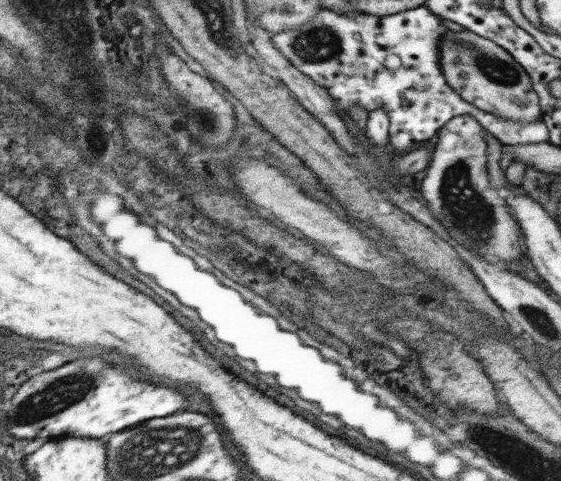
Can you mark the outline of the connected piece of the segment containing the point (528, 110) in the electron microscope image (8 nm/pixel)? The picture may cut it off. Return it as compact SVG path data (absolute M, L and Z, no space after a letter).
M447 30L440 43L440 64L443 75L447 83L458 93L467 103L474 105L477 109L492 113L501 119L509 121L520 121L529 123L537 121L543 115L540 106L540 97L533 89L532 81L525 71L525 68L515 61L515 58L500 45L485 37L481 37L469 30L455 32Z

